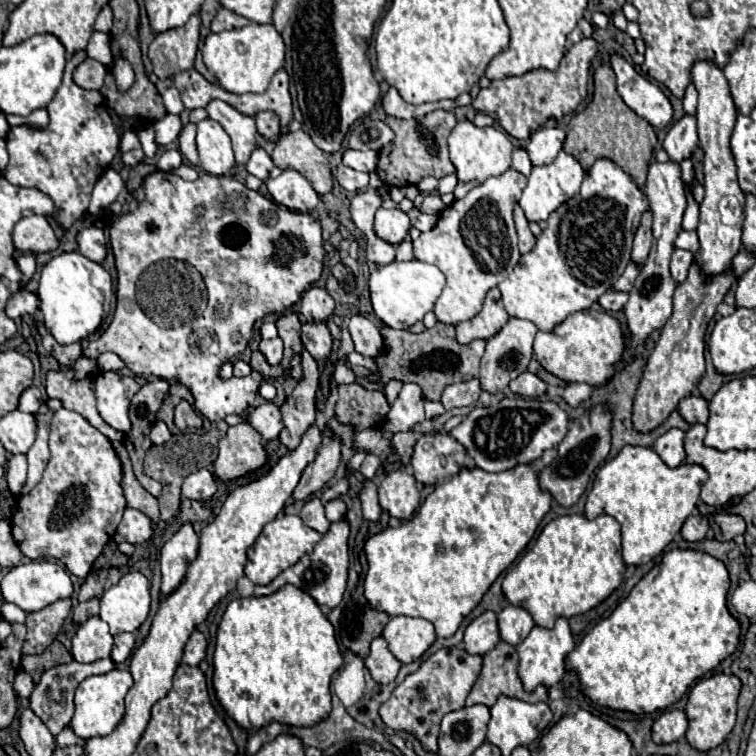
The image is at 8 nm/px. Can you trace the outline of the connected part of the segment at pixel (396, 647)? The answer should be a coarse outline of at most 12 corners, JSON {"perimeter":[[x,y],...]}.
{"perimeter":[[393,616],[383,630],[395,658],[409,664],[437,636],[423,618]]}

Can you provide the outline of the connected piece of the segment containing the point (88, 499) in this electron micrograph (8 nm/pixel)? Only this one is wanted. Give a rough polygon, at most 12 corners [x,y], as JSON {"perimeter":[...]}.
{"perimeter":[[53,414],[13,540],[83,580],[127,506],[111,442]]}

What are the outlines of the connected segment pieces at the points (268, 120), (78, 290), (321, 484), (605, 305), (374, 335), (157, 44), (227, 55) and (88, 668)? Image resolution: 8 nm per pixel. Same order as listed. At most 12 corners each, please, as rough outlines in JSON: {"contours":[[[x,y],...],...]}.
{"contours":[[[271,110],[255,116],[263,138],[275,140],[281,134],[279,116]],[[79,252],[43,266],[37,294],[59,344],[91,336],[113,298]],[[341,438],[323,442],[307,466],[295,500],[327,486],[341,464]],[[605,292],[599,298],[601,308],[607,312],[623,310],[625,292]],[[365,316],[349,320],[355,352],[375,358],[383,350],[379,328]],[[199,14],[151,42],[153,72],[167,78],[193,68]],[[273,24],[209,34],[205,66],[235,94],[267,90],[283,68]],[[111,658],[59,664],[43,672],[29,698],[53,736],[69,726],[73,694]]]}

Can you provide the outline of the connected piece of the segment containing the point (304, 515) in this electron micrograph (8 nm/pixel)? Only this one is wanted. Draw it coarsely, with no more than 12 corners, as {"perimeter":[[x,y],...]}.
{"perimeter":[[309,498],[299,516],[309,528],[325,534],[329,520],[319,498]]}

